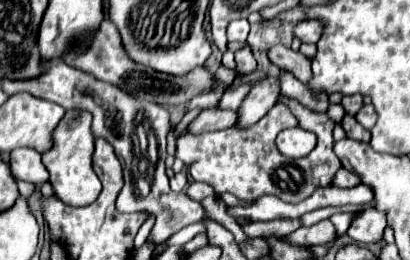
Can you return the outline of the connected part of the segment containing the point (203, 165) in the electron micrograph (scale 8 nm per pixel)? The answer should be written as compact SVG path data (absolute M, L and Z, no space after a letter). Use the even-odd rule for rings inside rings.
M280 96L280 102L276 102L264 118L260 118L256 124L248 128L232 126L216 132L180 136L176 158L180 158L186 164L192 164L192 178L210 184L216 194L228 192L240 200L254 200L264 194L274 194L285 202L296 204L308 198L316 188L330 186L334 174L340 170L340 160L336 158L333 150L333 130L334 122L326 113L304 110L304 106L296 106L296 102L288 102L288 98ZM286 104L292 106L292 112ZM298 122L304 130L316 134L317 144L308 156L294 160L282 156L274 140L280 130L295 127Z

